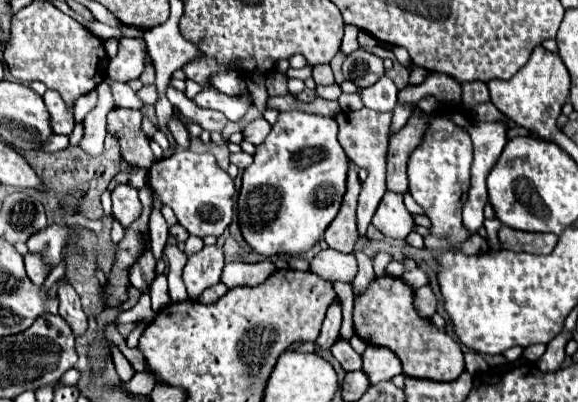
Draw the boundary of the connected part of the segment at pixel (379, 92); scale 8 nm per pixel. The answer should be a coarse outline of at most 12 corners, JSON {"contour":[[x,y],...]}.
{"contour":[[387,75],[361,89],[365,107],[391,111],[397,87]]}

